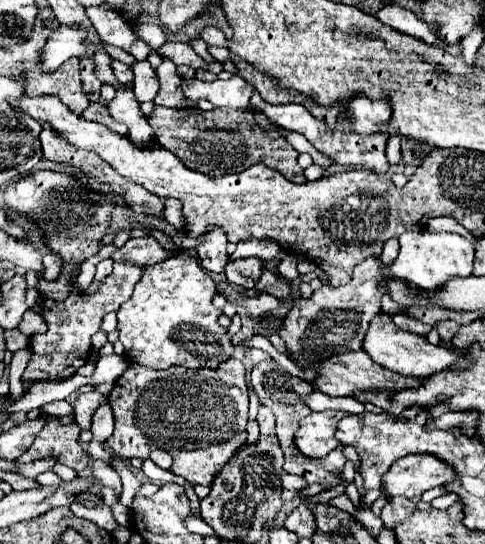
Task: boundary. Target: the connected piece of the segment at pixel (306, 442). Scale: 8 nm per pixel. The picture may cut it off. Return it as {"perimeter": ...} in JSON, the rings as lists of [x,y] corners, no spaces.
{"perimeter":[[[320,411],[310,413],[300,421],[300,429],[294,435],[294,445],[306,457],[326,457],[340,443],[334,437],[336,423],[344,417],[344,411]]]}

